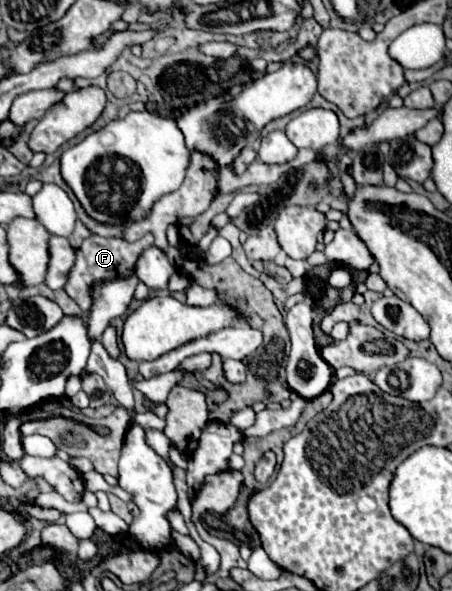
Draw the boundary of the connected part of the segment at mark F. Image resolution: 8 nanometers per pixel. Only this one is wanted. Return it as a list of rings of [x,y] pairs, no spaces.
[[[152,234],[142,236],[136,242],[126,242],[122,238],[100,238],[100,236],[88,236],[82,246],[76,250],[76,262],[68,274],[68,282],[64,286],[66,294],[82,308],[82,312],[88,316],[90,314],[90,306],[92,306],[92,298],[90,298],[90,290],[92,286],[106,282],[106,280],[116,280],[116,278],[126,278],[134,272],[136,260],[138,256],[150,248],[154,242]]]

